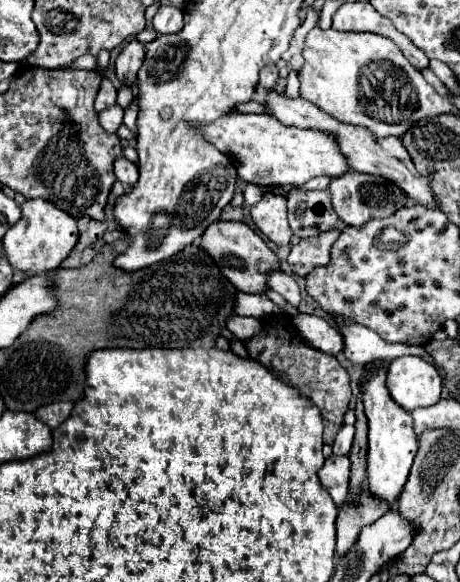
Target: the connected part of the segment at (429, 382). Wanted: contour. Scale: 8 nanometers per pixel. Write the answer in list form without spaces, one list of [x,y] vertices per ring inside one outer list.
[[[401,356],[391,360],[387,386],[405,410],[431,406],[441,398],[441,374],[421,356]]]

